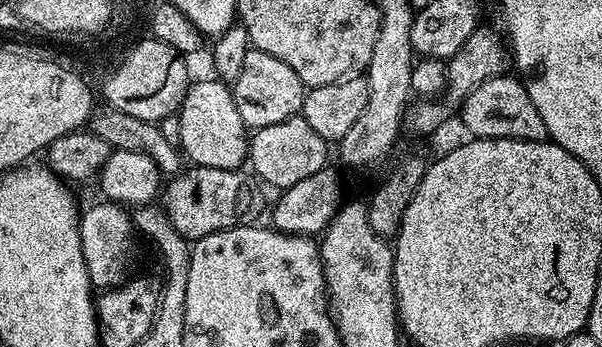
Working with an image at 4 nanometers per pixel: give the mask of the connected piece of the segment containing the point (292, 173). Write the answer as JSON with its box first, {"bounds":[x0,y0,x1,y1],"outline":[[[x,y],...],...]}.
{"bounds":[247,116,329,188],"outline":[[[303,116],[287,118],[282,124],[263,126],[251,135],[248,144],[247,161],[252,162],[251,173],[261,183],[269,182],[272,186],[287,188],[298,184],[298,180],[306,180],[306,176],[314,176],[314,172],[325,169],[329,165],[329,143],[324,141],[310,124],[306,124]]]}

